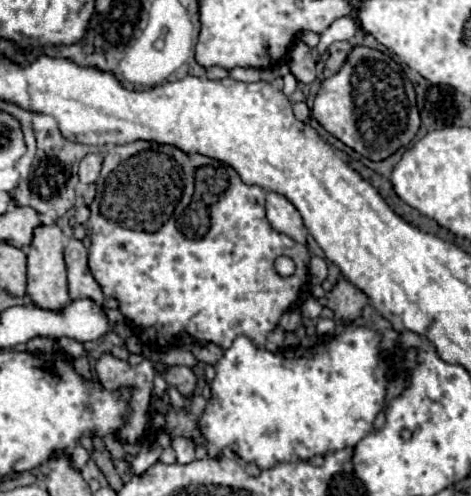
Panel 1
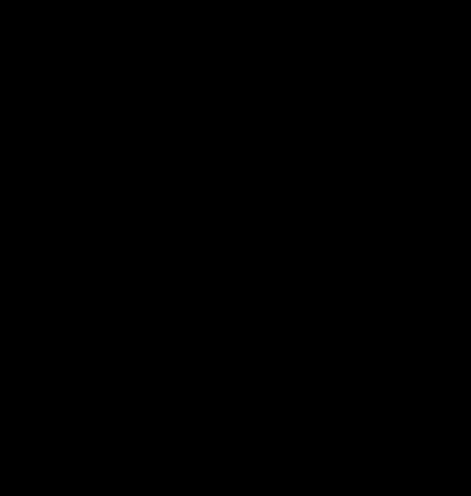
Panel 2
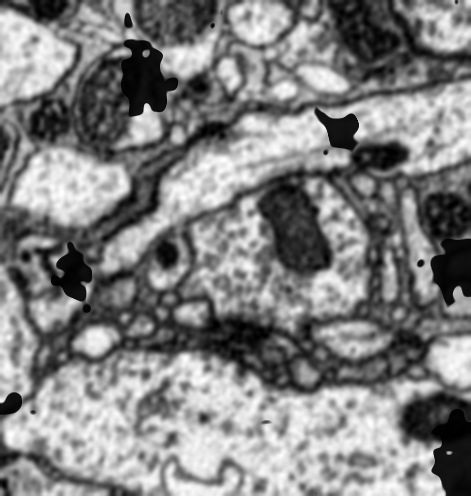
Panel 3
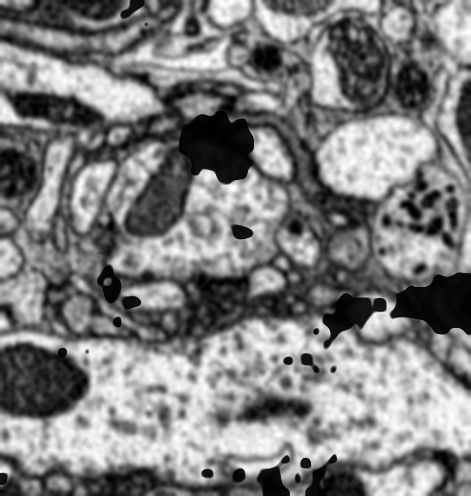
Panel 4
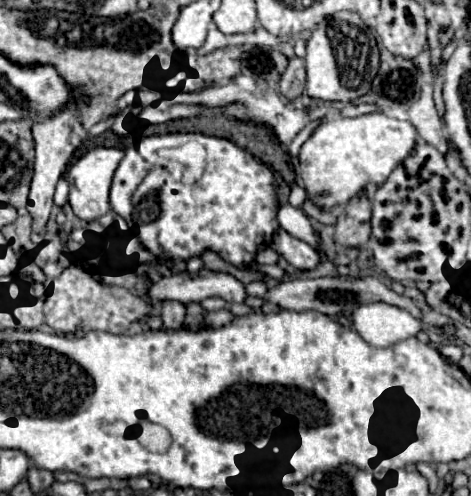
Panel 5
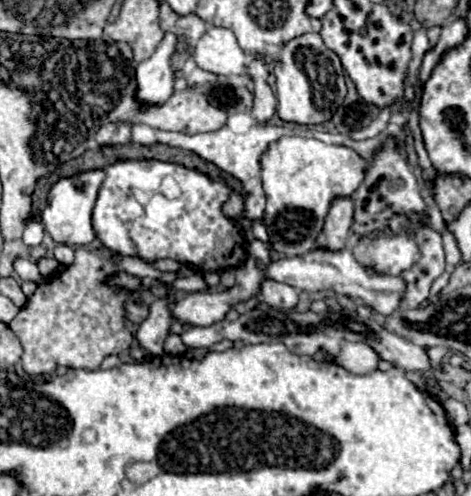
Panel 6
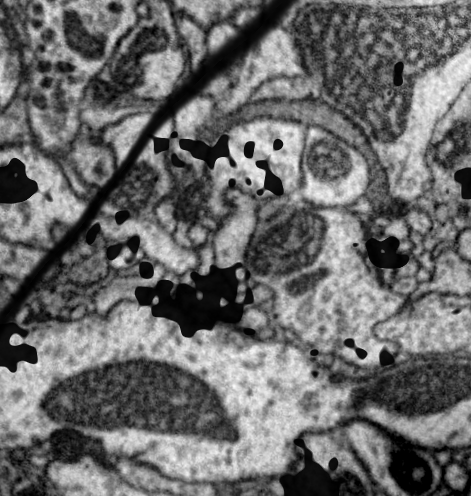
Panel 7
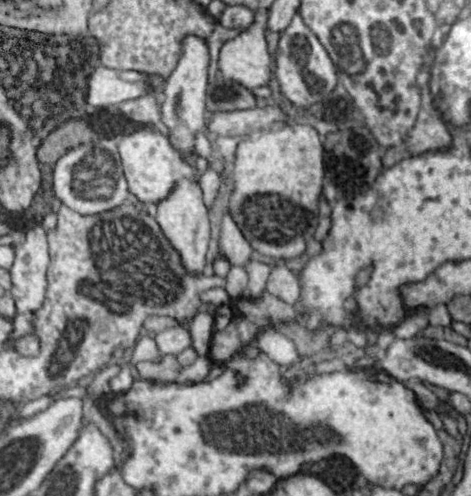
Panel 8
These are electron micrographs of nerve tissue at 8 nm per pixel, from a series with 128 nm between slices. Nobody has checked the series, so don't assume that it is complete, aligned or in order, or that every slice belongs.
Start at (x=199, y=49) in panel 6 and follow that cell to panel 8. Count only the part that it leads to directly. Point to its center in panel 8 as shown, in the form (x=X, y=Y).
(x=246, y=60)

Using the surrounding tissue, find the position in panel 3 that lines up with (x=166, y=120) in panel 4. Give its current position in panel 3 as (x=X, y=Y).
(x=305, y=153)

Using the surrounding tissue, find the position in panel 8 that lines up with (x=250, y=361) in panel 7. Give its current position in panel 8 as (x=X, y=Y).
(x=154, y=388)

